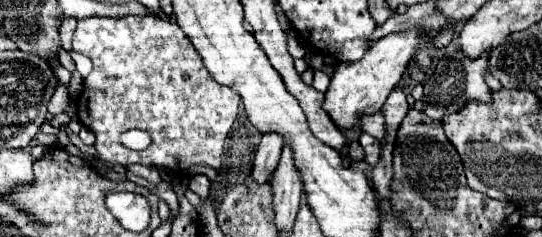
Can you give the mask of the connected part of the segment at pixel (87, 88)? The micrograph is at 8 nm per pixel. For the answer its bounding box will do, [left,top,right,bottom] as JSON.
[73,16,241,174]

